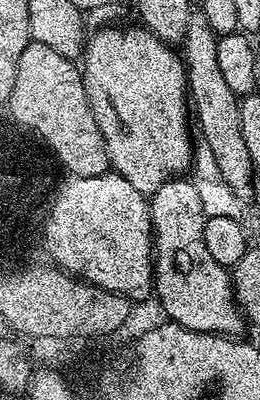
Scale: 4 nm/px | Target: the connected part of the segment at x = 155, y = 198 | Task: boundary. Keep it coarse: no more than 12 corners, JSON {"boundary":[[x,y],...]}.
{"boundary":[[193,179],[149,197],[169,319],[238,334],[231,273],[204,246]]}

